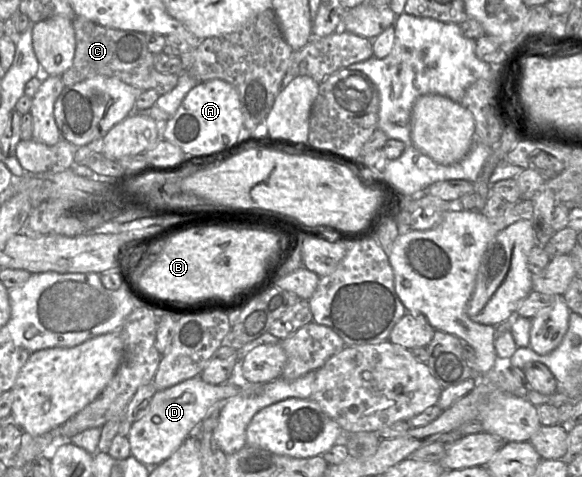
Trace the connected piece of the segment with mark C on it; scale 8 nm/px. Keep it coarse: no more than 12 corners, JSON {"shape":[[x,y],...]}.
{"shape":[[73,19],[64,86],[116,77],[163,95],[179,75],[155,69],[145,33]]}

